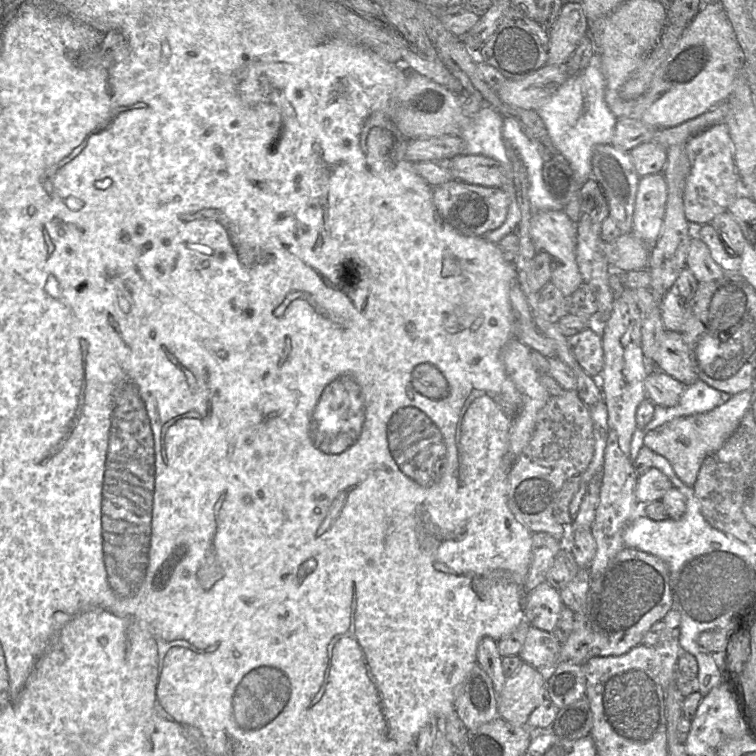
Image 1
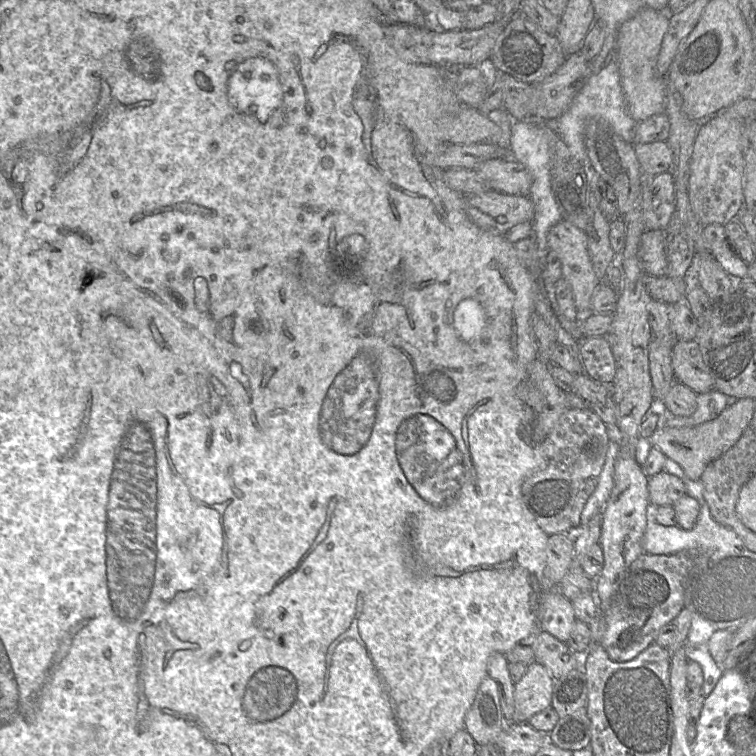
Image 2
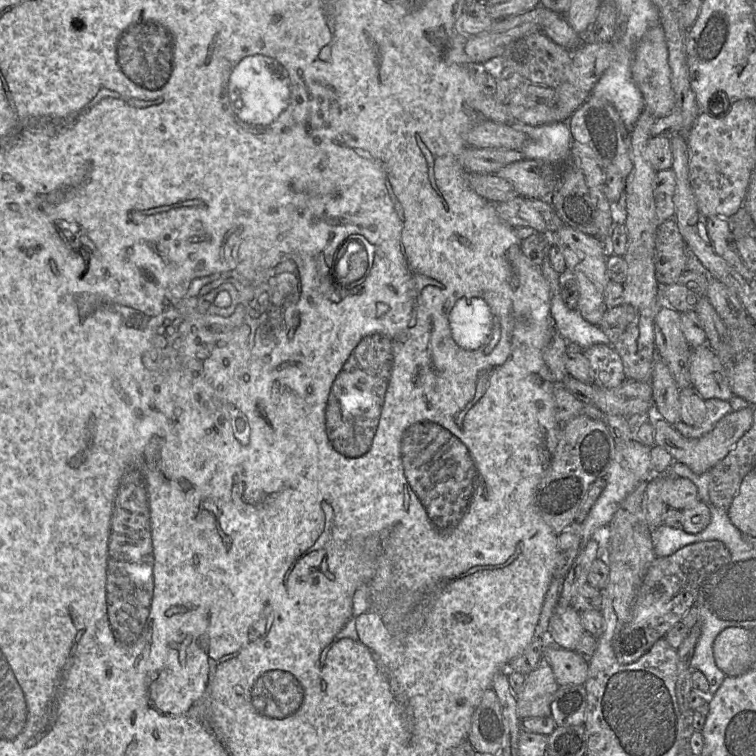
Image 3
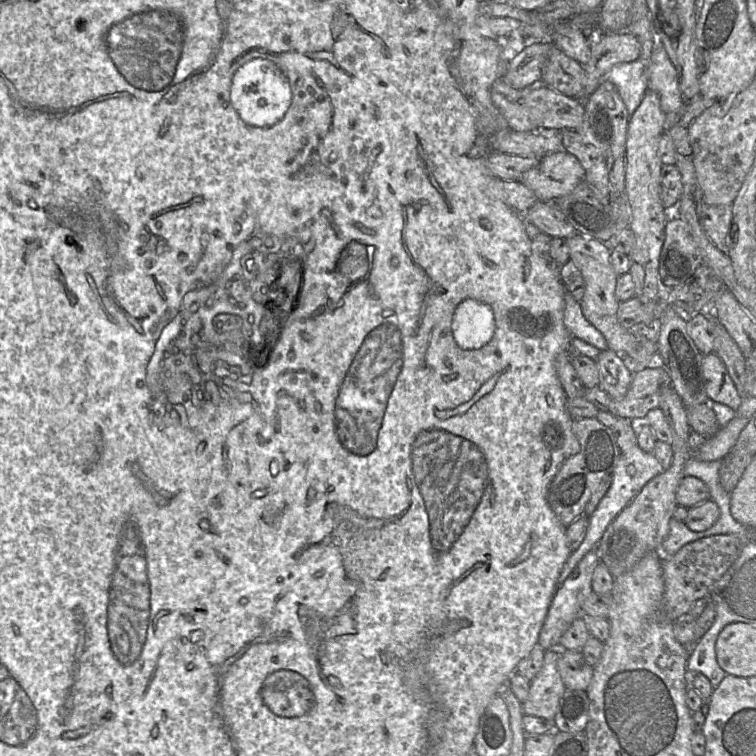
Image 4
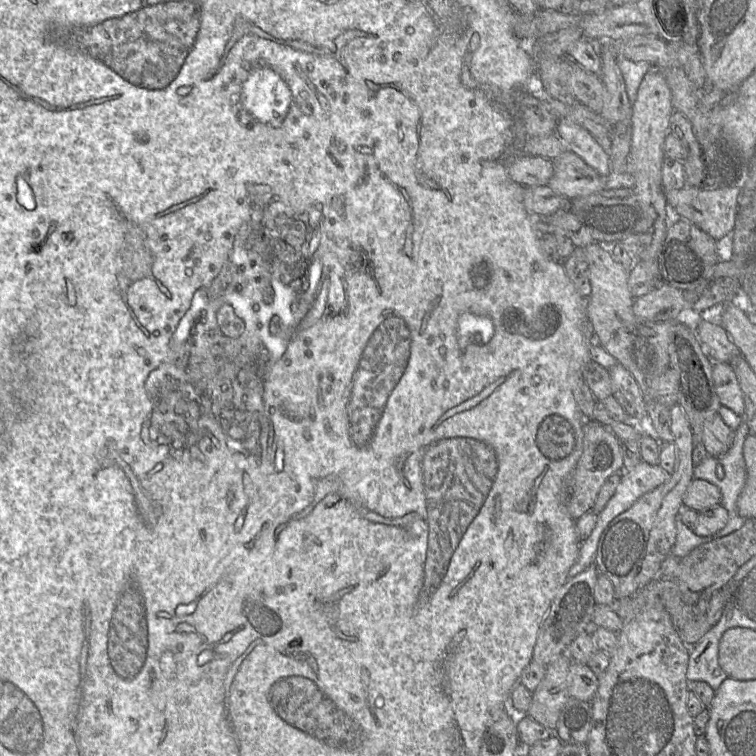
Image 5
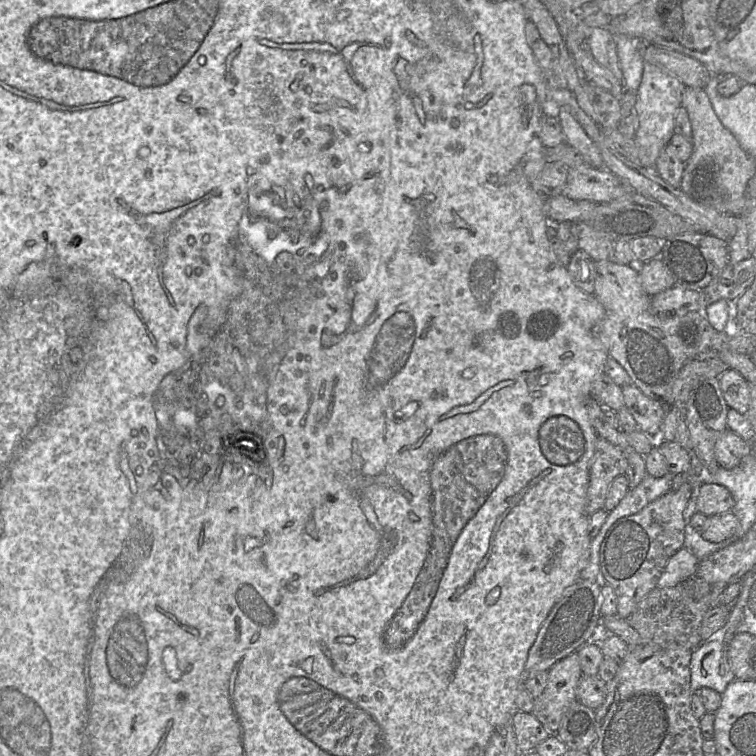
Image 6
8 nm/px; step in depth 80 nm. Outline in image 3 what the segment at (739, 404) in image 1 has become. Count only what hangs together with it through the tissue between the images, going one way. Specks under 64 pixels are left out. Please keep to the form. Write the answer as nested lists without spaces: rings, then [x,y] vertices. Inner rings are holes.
[[[749,405],[746,408],[726,414],[710,432],[694,439],[683,437],[671,424],[656,413],[648,415],[648,420],[654,426],[655,445],[663,447],[674,461],[685,464],[693,473],[699,475],[709,471],[722,460],[735,446],[737,441],[750,429],[753,421],[753,406]]]

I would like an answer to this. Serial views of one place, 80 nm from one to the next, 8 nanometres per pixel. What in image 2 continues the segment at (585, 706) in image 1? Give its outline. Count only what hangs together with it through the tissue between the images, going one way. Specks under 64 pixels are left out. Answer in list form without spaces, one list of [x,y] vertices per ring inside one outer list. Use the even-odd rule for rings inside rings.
[[[587,708],[577,710],[571,715],[559,718],[549,733],[548,741],[565,750],[581,750],[590,746],[591,722]]]

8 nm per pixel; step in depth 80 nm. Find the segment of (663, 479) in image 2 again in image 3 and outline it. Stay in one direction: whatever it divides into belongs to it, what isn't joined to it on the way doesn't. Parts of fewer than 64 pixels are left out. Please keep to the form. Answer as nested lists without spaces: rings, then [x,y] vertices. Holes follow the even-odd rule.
[[[671,474],[664,478],[661,497],[668,507],[680,511],[693,507],[700,501],[697,487],[692,481]]]

